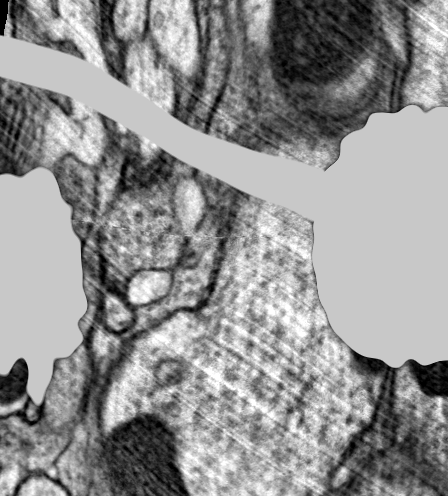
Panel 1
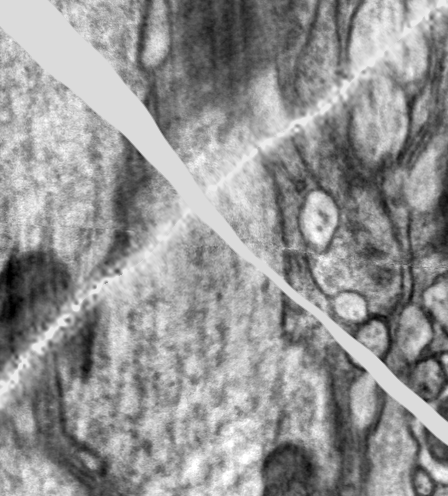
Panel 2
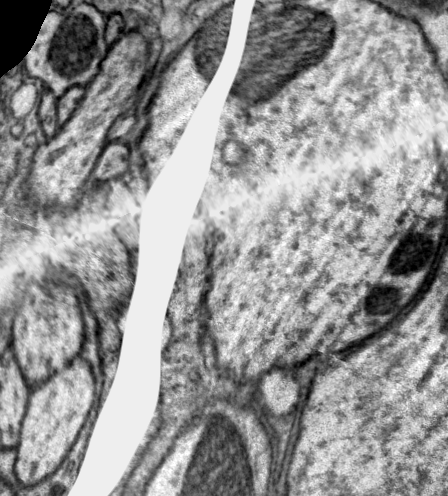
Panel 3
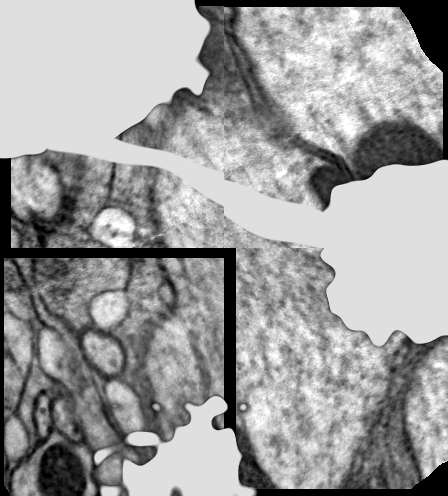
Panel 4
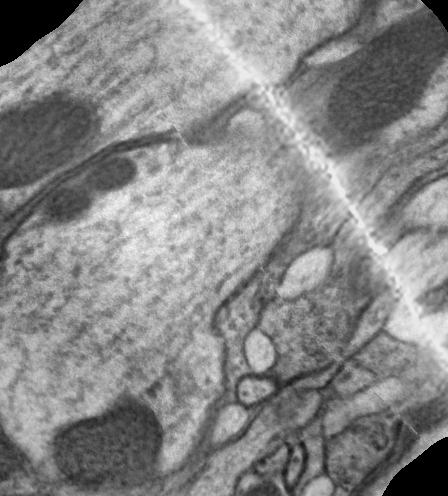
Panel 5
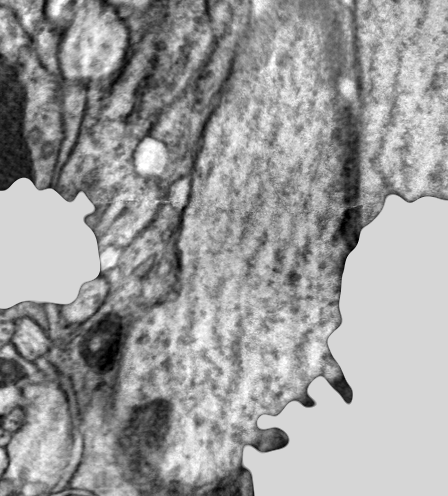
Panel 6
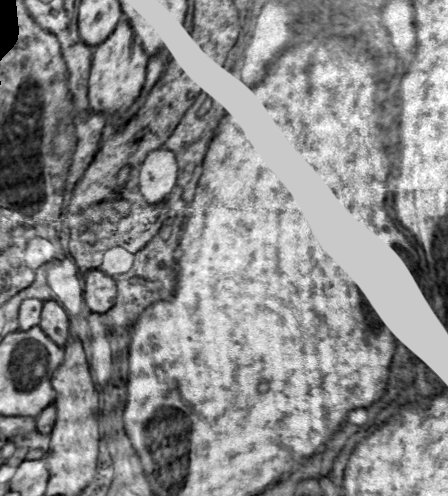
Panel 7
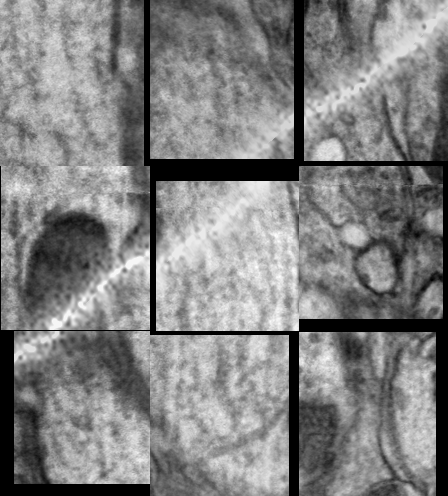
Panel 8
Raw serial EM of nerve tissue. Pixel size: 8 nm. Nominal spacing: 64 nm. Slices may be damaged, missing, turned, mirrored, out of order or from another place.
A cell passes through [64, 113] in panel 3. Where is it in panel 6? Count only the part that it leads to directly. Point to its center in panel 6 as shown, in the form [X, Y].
[31, 340]

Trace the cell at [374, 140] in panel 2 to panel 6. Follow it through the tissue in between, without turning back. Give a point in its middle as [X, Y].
[93, 46]

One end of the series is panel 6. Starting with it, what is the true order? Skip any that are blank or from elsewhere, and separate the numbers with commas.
6, 8, 7, 2, 4, 5, 1, 3

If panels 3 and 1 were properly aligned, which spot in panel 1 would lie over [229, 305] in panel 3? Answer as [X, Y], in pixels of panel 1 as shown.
[254, 252]

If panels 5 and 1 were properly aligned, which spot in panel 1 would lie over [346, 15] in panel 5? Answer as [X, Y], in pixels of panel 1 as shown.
[419, 1]

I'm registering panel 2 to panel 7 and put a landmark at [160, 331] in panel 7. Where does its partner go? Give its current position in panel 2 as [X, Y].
[292, 377]

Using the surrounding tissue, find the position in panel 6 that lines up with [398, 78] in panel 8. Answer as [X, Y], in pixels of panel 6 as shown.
[66, 89]

